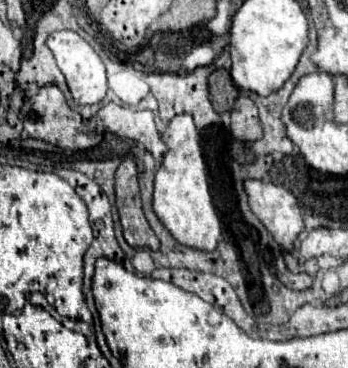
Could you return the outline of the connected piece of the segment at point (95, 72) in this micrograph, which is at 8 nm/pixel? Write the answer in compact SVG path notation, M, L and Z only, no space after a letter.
M69 29L51 33L47 39L47 47L53 51L55 61L67 79L67 85L69 85L69 91L71 91L75 103L77 105L101 103L101 99L107 93L107 77L105 77L105 65L103 65L101 57L97 55L97 51L79 33L69 31Z

